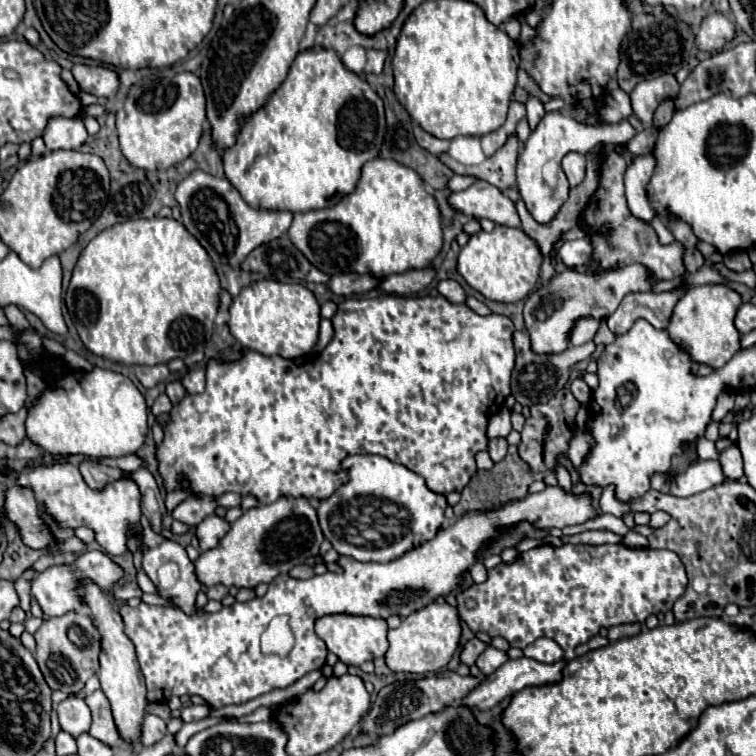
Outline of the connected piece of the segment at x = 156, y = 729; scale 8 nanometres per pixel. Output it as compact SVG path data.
M146 713L144 717L144 725L142 725L142 737L140 737L140 743L142 745L154 745L158 741L162 741L162 737L166 735L166 723L164 719L160 719L158 715L154 713Z

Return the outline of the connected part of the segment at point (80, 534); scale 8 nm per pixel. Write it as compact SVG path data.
M78 527L78 529L74 531L74 535L76 535L80 541L84 541L86 549L98 549L98 545L96 545L96 541L94 541L92 529L88 529L88 527Z

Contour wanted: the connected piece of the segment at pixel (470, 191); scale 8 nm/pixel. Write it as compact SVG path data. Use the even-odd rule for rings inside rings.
M476 181L466 191L452 193L450 205L468 217L490 219L504 227L520 227L520 217L512 199L484 181Z

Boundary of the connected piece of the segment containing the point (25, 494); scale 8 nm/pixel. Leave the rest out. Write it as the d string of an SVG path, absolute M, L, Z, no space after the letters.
M12 485L6 493L6 513L8 519L20 529L24 543L34 549L42 549L54 541L48 527L40 519L40 507L32 491Z

